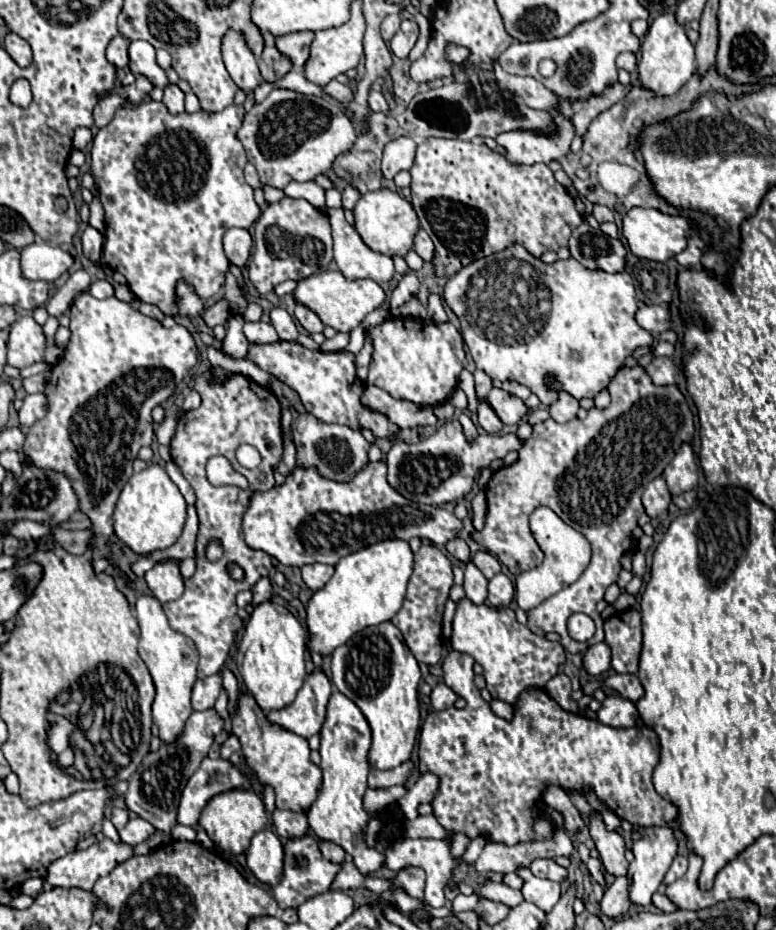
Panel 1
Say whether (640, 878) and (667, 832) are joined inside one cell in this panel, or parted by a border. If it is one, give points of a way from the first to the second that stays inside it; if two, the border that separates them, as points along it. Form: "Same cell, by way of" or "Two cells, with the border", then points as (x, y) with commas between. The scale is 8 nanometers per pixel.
Same cell, by way of (654, 863)

